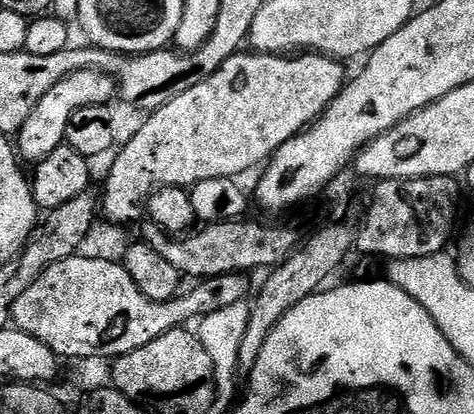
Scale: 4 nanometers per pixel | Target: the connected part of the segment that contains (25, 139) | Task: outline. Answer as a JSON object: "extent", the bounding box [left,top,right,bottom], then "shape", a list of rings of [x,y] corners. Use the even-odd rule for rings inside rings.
{"extent":[16,69,116,165],"shape":[[[87,69],[74,71],[68,77],[64,77],[52,88],[48,94],[40,100],[26,124],[16,135],[16,151],[27,164],[37,165],[42,159],[48,157],[60,146],[67,142],[68,132],[72,126],[72,120],[79,111],[85,107],[101,107],[109,104],[109,99],[116,95],[115,78],[104,71]]]}

